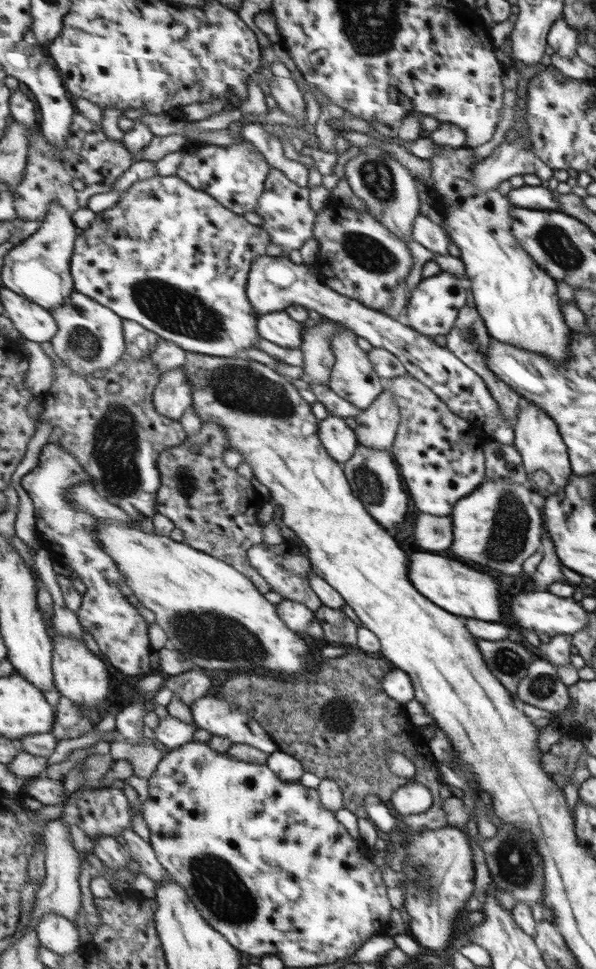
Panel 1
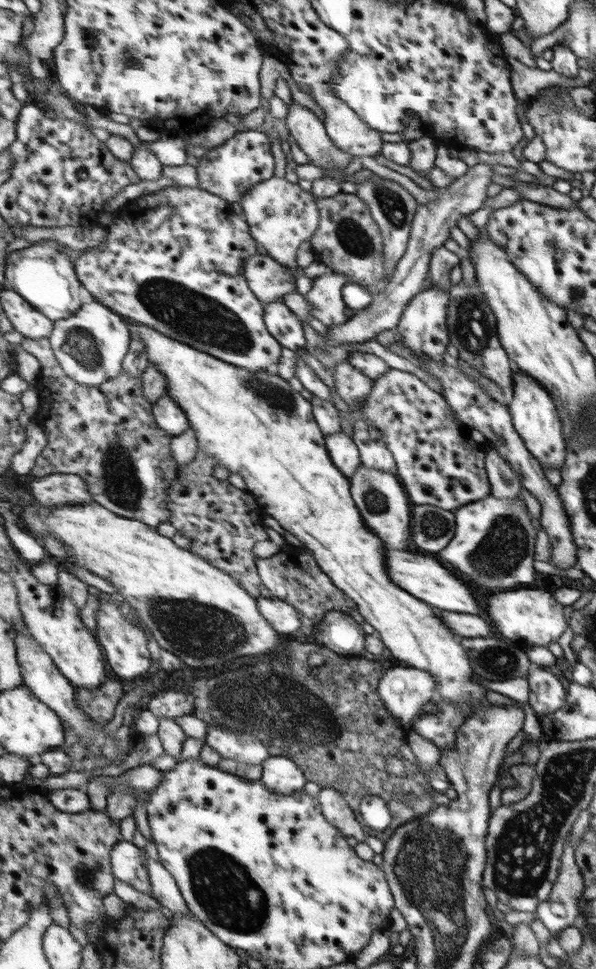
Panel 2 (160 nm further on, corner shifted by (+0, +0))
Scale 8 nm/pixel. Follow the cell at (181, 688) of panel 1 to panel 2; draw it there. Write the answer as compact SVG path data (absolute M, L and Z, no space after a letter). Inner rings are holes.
M162 689L148 702L147 709L153 713L158 720L177 719L192 715L195 709L195 697L188 694L185 689L170 691Z

